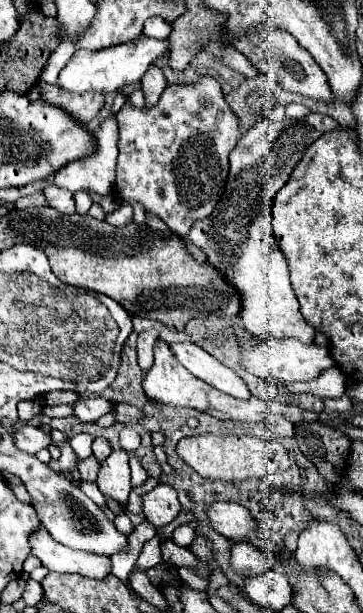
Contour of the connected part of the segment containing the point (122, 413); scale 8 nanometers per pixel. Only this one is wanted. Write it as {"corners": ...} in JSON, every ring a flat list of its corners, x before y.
{"corners":[[116,403,116,407,112,409,112,415,116,419,116,423,138,423,142,419,142,415,138,413,138,409,126,405,126,403]]}

